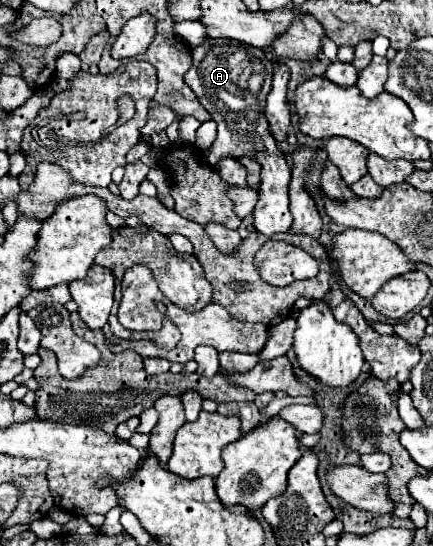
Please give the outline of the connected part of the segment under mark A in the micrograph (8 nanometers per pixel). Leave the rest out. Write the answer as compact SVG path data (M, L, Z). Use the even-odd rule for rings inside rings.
M207 39L199 47L191 49L191 69L185 75L185 83L193 89L199 103L211 113L217 123L217 139L211 145L213 151L255 151L253 159L263 167L259 185L259 203L253 209L253 227L263 235L285 233L291 229L293 217L289 213L287 187L291 181L291 167L287 157L277 149L275 139L269 133L263 107L267 93L271 91L273 63L261 49L233 43L229 39Z

